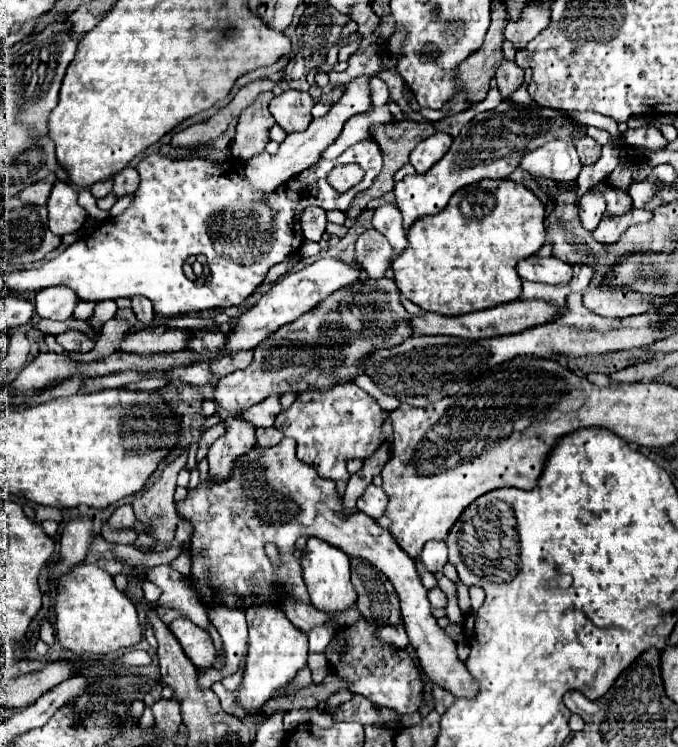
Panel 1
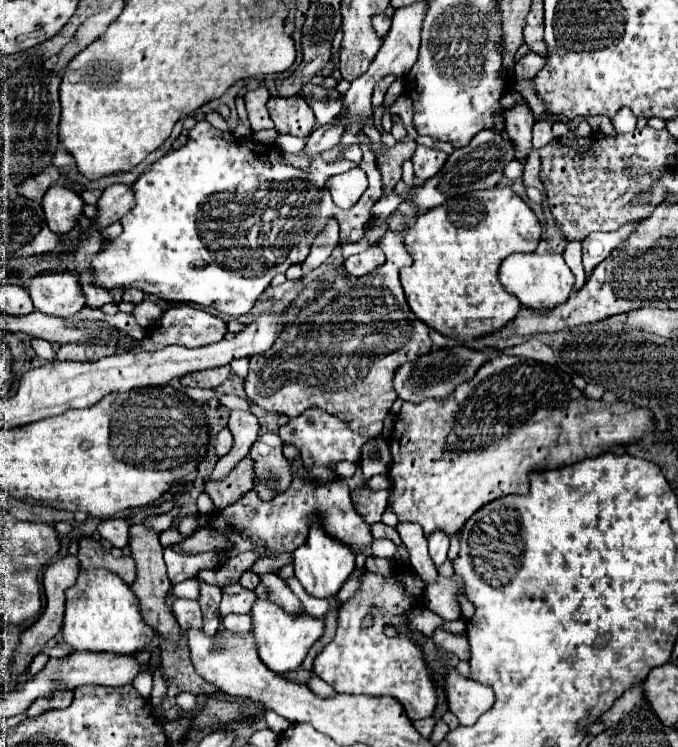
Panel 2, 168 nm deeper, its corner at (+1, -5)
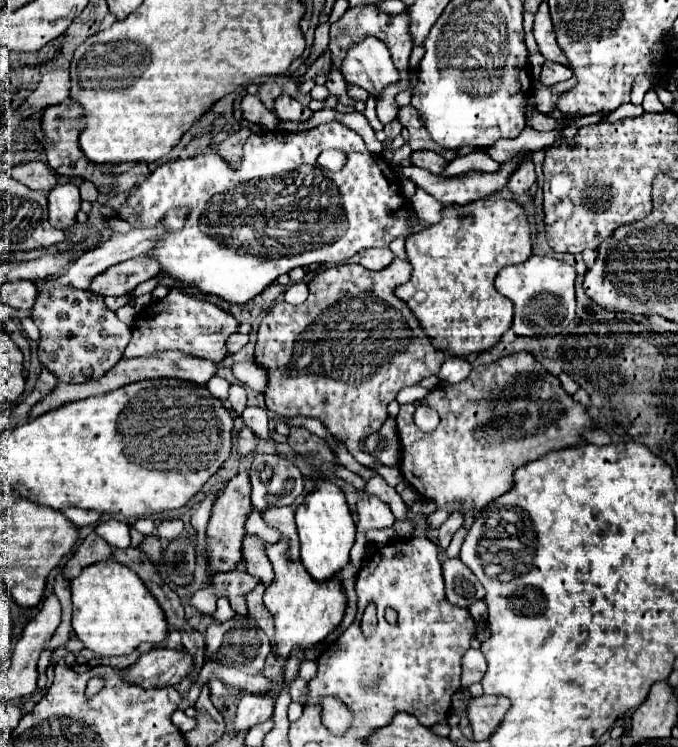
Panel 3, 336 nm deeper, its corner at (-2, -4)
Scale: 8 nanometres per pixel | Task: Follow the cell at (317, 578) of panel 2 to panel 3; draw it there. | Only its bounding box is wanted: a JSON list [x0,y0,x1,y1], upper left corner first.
[295,480,355,582]

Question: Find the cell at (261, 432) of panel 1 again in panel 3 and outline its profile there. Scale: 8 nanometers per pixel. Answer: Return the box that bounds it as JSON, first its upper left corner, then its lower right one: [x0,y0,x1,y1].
[249,454,303,510]

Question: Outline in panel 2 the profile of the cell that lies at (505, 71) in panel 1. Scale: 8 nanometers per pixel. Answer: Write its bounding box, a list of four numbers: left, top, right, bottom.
[504,103,532,161]

